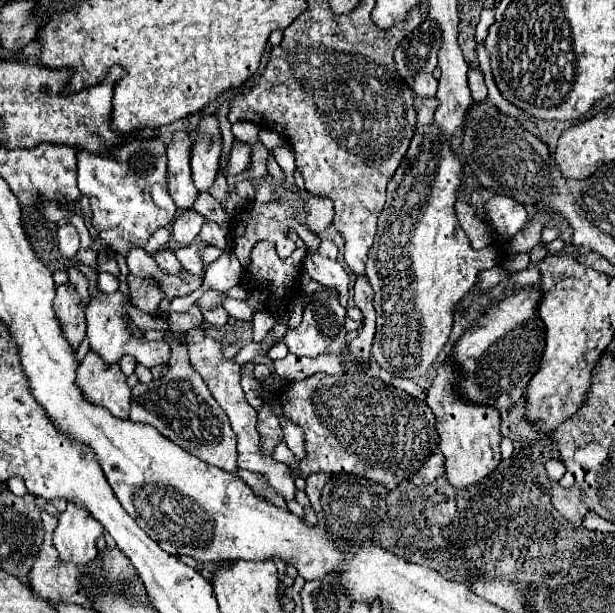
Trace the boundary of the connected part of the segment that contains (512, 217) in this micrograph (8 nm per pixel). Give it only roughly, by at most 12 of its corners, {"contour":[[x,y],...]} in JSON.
{"contour":[[508,196],[486,204],[502,238],[512,238],[530,220],[526,208]]}

